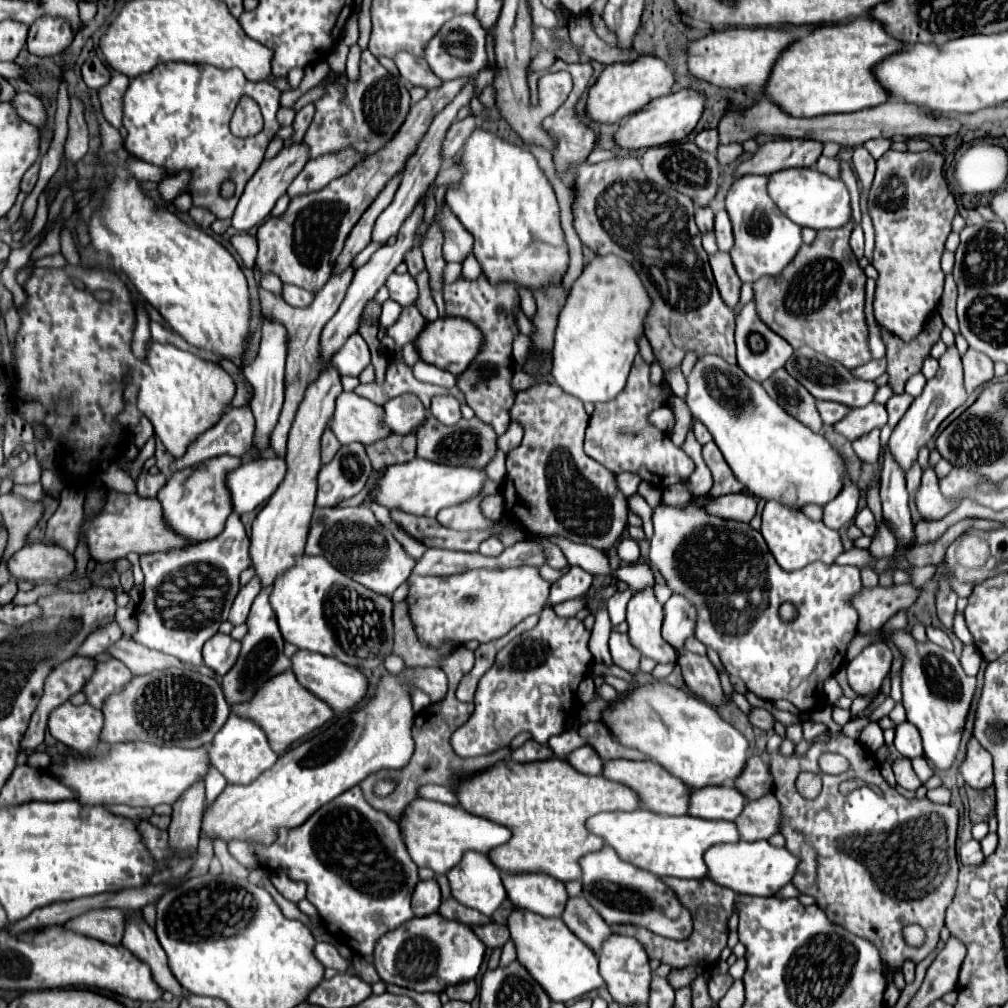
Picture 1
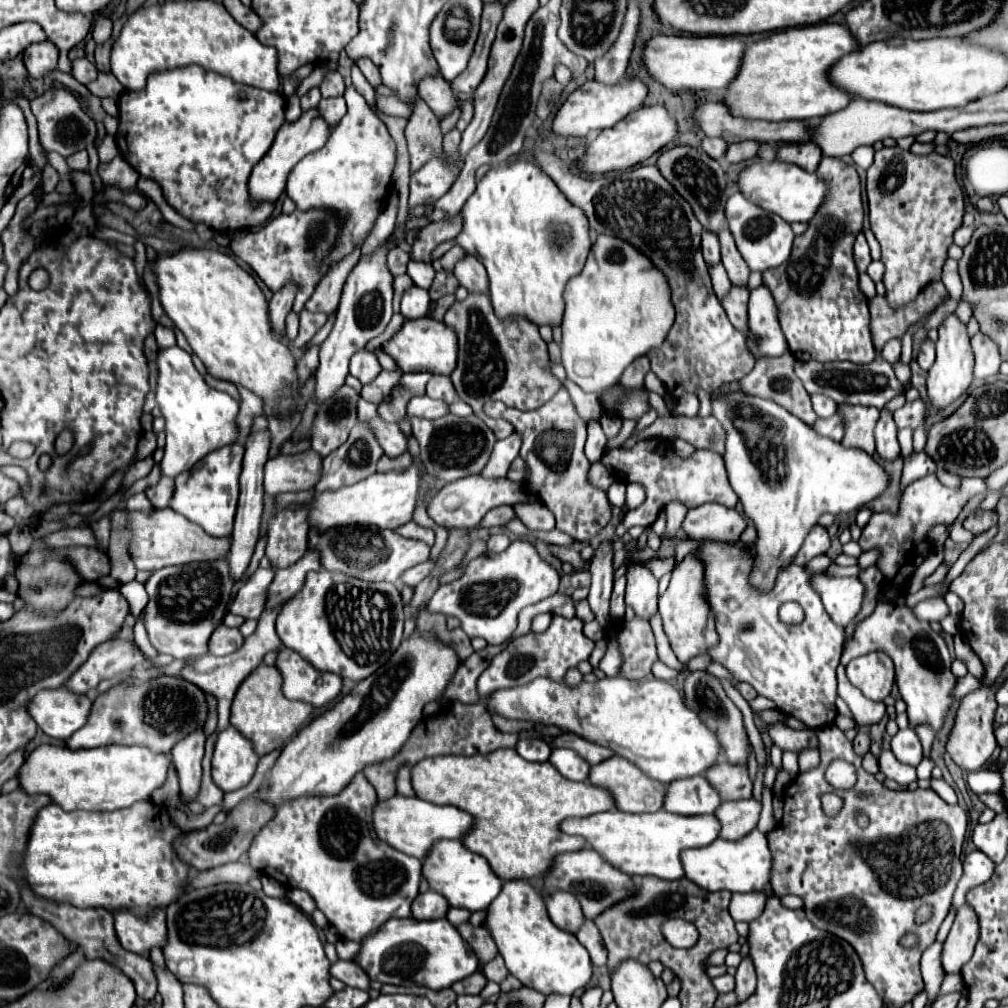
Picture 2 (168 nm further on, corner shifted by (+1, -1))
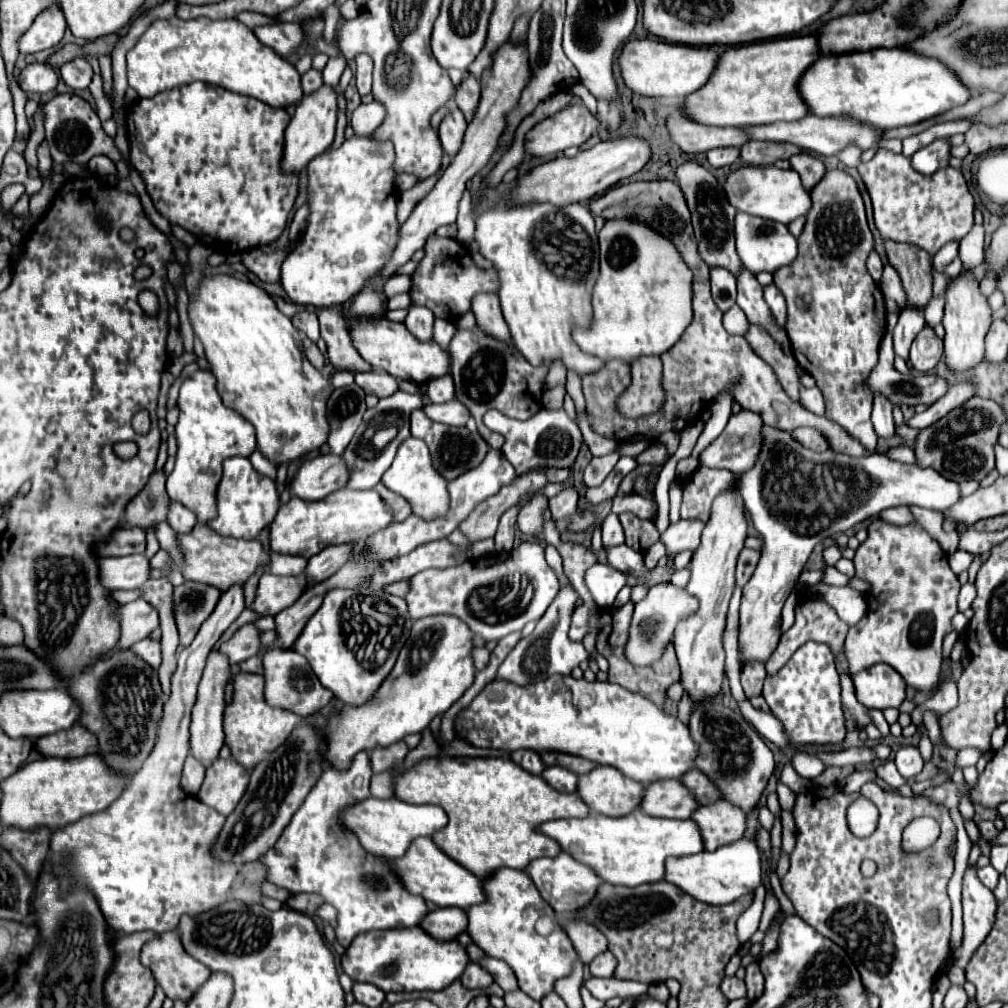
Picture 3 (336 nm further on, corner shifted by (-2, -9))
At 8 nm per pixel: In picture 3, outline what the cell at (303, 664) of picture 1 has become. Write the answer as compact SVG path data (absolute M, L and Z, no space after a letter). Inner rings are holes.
M294 649L266 651L262 661L264 661L264 681L266 681L264 693L266 693L268 705L292 711L300 717L308 717L330 703L332 691L328 691L326 687L320 685L318 677L314 675L314 671L308 665L308 661L300 653L296 653Z

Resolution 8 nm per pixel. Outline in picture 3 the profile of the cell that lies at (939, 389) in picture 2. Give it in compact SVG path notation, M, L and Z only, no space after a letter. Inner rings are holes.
M972 269L960 271L960 275L948 281L946 289L946 311L942 325L946 329L944 337L944 355L946 363L954 371L968 371L984 357L984 337L992 323L992 307L988 299L980 293L980 285L972 273Z

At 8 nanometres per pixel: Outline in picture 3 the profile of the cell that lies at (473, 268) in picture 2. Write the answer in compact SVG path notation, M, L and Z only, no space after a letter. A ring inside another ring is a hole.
M480 293L472 301L472 311L476 315L476 323L490 337L498 337L498 341L512 341L510 329L502 317L500 301L494 293Z

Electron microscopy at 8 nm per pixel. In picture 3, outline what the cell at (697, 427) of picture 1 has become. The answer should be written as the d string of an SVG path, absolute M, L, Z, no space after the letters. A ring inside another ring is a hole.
M744 409L732 415L722 435L714 439L700 455L700 463L706 467L722 467L733 474L745 472L750 469L750 465L754 465L754 457L758 457L758 445L762 445L762 437L758 437L758 433L762 433L762 417L758 417L758 413L750 413Z

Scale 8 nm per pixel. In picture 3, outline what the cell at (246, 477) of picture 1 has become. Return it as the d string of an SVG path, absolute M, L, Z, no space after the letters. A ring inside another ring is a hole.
M320 455L308 459L296 473L292 481L292 491L304 501L318 501L326 495L346 487L346 465L342 465L340 457Z

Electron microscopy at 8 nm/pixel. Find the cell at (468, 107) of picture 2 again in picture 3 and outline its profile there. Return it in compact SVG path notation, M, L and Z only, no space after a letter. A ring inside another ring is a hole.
M464 75L462 83L456 87L454 101L456 101L458 109L464 113L466 121L470 121L472 115L474 115L474 109L476 109L478 101L480 101L480 85L478 85L478 81L474 77L466 77Z

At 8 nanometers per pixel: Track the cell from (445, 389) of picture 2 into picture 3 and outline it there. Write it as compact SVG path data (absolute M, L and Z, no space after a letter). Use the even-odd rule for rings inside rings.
M450 375L446 377L436 377L436 379L430 379L426 383L426 395L432 403L446 403L446 401L452 401L456 395L454 395L454 381Z

